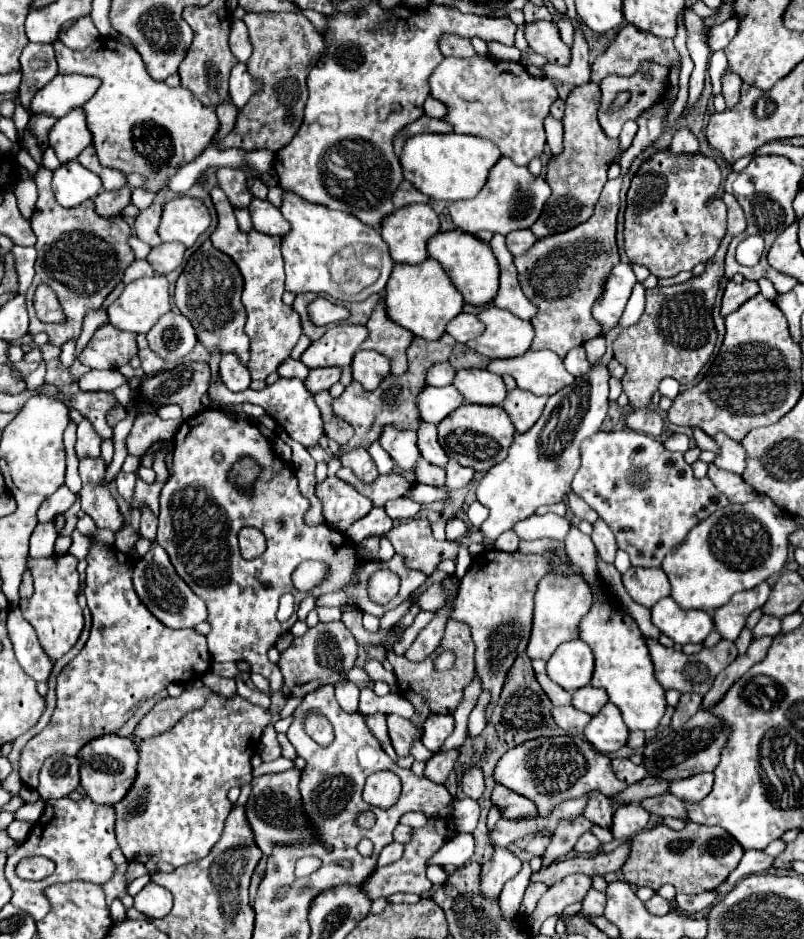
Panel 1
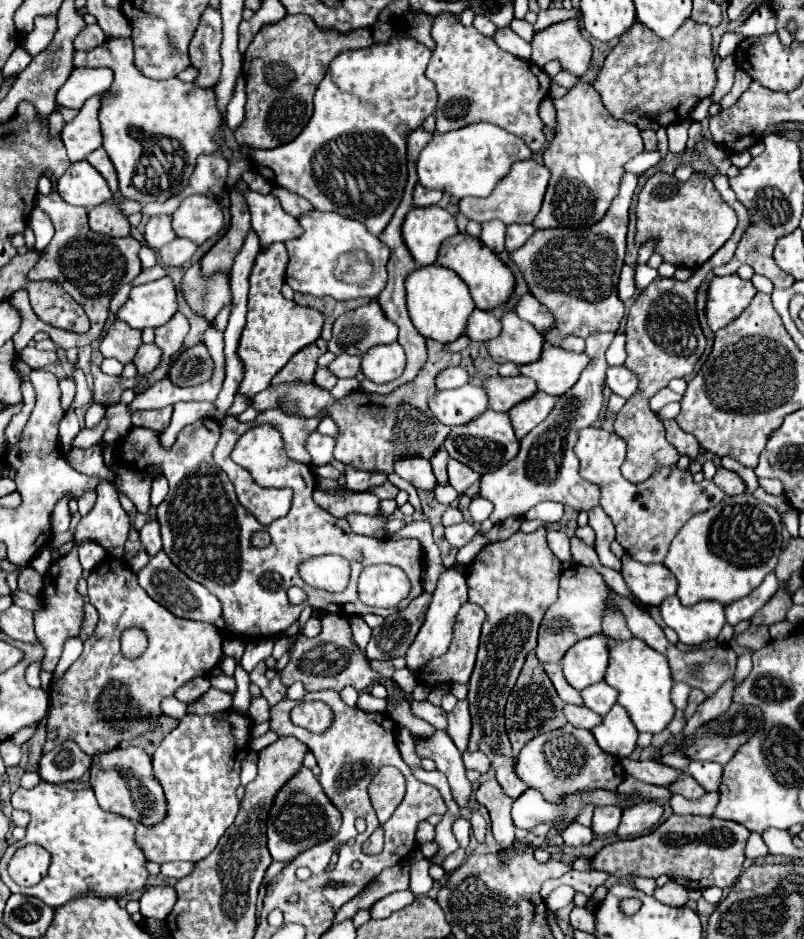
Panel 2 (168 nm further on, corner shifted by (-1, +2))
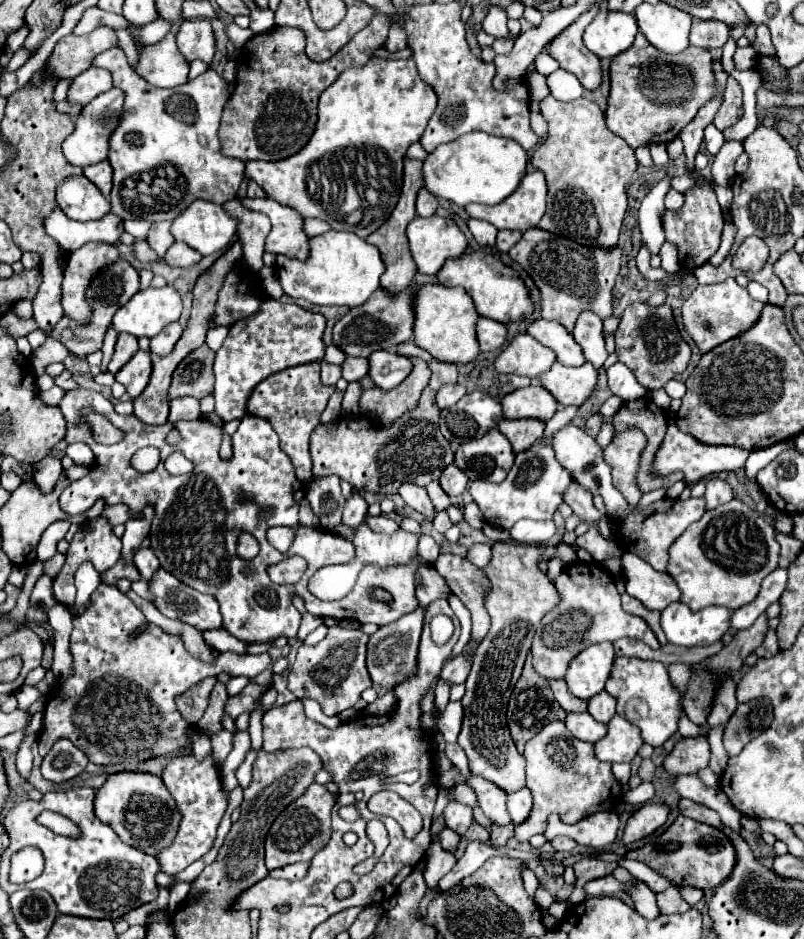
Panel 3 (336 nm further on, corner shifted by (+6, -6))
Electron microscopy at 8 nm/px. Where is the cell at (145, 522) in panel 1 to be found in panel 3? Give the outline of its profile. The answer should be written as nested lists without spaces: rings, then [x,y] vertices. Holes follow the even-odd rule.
[[[139,548],[133,556],[133,564],[137,566],[137,570],[141,572],[141,576],[145,580],[149,580],[153,576],[153,572],[159,568],[159,560],[157,556],[153,554],[151,548]]]

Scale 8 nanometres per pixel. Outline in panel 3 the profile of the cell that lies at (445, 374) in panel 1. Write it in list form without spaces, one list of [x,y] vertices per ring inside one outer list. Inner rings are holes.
[[[443,384],[441,388],[439,388],[439,392],[437,392],[437,406],[439,408],[449,408],[449,406],[453,406],[457,400],[461,400],[463,398],[463,394],[465,394],[467,390],[465,390],[465,386],[463,384]]]

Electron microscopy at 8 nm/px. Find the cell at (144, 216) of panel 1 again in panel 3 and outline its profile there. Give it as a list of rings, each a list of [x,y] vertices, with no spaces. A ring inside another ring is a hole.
[[[161,222],[161,224],[153,224],[147,236],[149,246],[153,248],[153,252],[157,252],[157,256],[163,256],[167,252],[167,248],[175,242],[175,238],[169,232],[171,222]]]

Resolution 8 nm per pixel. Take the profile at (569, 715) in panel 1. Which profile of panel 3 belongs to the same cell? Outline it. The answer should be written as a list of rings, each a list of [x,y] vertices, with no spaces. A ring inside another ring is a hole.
[[[589,712],[583,714],[567,714],[565,726],[573,736],[585,742],[597,742],[607,734],[607,726],[597,722]]]

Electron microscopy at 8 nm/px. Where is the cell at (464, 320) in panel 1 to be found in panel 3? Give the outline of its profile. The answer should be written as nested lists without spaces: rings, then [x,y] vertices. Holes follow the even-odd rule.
[[[479,318],[477,320],[477,342],[479,350],[491,352],[503,346],[507,338],[507,328],[501,322],[493,322],[489,318]]]

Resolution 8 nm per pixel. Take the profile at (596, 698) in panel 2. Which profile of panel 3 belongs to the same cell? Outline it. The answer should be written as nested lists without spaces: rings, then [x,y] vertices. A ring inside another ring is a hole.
[[[607,692],[595,694],[593,698],[587,700],[587,704],[589,704],[587,712],[589,712],[597,722],[607,724],[607,722],[613,718],[613,714],[615,714],[615,698],[613,698],[611,694],[607,694]]]

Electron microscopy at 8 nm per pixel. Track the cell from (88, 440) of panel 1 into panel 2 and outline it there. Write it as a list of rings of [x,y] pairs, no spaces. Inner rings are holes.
[[[92,446],[92,448],[86,448],[86,450],[74,448],[66,454],[66,460],[78,472],[84,472],[88,476],[108,476],[108,470],[106,470],[104,460],[102,460],[102,450],[98,446]]]

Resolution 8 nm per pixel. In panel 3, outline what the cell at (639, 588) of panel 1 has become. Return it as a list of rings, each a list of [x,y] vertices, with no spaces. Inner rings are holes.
[[[623,552],[621,568],[625,576],[627,594],[637,598],[649,610],[665,610],[667,604],[677,602],[681,592],[673,578],[665,572],[657,572],[649,568],[645,560],[641,560],[633,552]]]

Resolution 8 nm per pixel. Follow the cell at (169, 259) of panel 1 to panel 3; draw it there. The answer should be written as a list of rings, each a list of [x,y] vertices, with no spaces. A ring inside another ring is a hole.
[[[175,242],[175,244],[169,248],[169,252],[165,254],[163,260],[165,260],[169,266],[181,268],[181,266],[193,266],[193,264],[197,264],[201,258],[203,258],[203,256],[201,256],[197,250],[189,248],[189,246],[183,244],[183,242]]]

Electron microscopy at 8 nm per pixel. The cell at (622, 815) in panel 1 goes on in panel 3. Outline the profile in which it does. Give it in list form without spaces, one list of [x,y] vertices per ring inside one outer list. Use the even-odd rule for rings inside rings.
[[[643,804],[639,810],[631,814],[623,830],[623,844],[631,844],[635,840],[645,838],[667,822],[669,808],[665,804]]]

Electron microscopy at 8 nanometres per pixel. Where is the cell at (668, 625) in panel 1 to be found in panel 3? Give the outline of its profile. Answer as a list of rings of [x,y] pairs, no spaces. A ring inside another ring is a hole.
[[[673,602],[661,612],[661,628],[671,644],[677,646],[709,646],[719,642],[729,630],[731,610],[709,606],[691,612],[685,604]]]

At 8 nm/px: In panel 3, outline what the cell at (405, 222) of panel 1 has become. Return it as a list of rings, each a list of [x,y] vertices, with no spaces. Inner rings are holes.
[[[417,216],[407,226],[407,238],[417,272],[429,276],[435,276],[447,258],[461,256],[467,248],[467,238],[459,226],[439,216]]]

